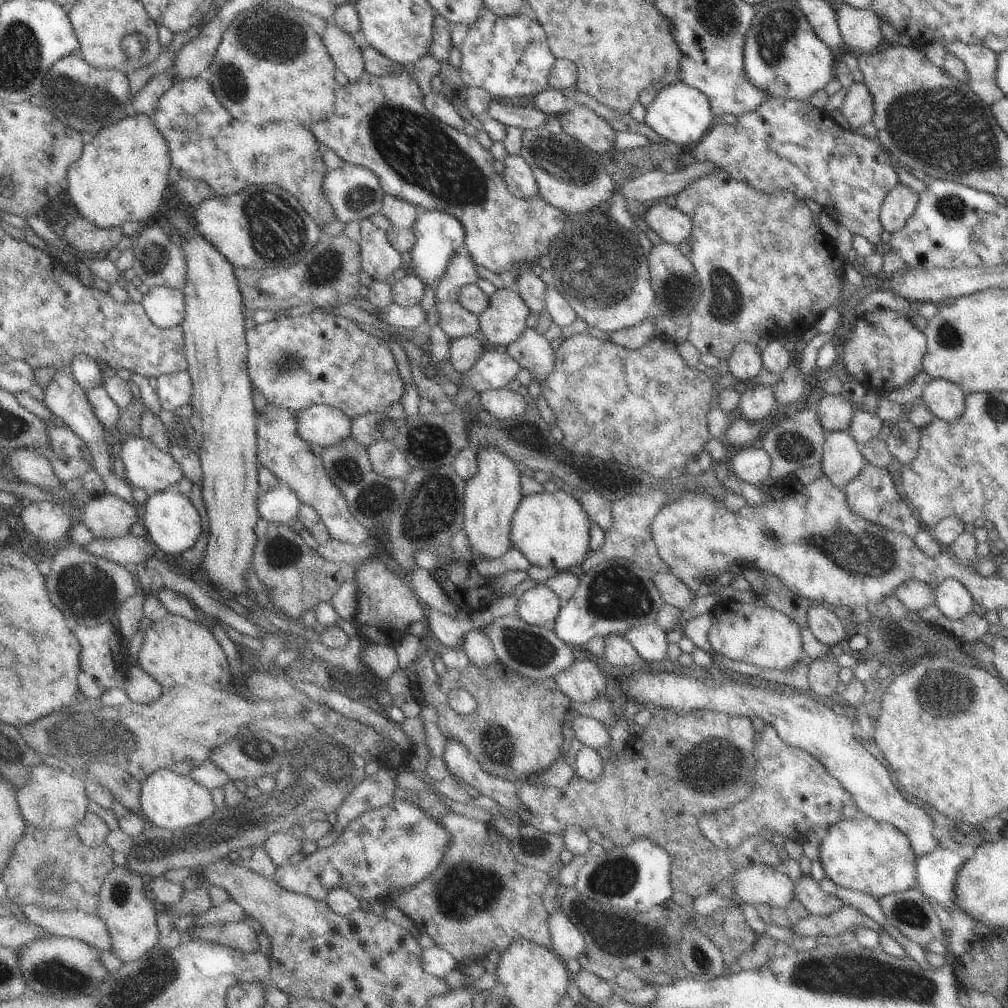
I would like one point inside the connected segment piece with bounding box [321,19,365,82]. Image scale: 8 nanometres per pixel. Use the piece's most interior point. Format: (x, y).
(347, 58)

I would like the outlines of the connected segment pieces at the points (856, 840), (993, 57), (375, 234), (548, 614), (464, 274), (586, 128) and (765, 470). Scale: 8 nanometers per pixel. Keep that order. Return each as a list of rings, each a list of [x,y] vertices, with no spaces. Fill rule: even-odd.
[[[869,817],[842,820],[830,827],[820,844],[820,861],[826,877],[834,885],[865,893],[876,900],[916,886],[916,856],[908,838],[892,824]]]
[[[962,42],[945,44],[951,54],[960,58],[968,70],[970,89],[982,98],[985,104],[994,105],[1005,98],[1002,90],[996,84],[997,54],[990,48],[979,45],[968,45]]]
[[[369,218],[360,221],[360,225],[361,268],[372,281],[387,281],[402,268],[406,258],[390,246],[387,232],[375,226]]]
[[[538,584],[522,594],[516,614],[528,625],[547,627],[557,620],[562,604],[546,584]]]
[[[464,246],[446,266],[446,274],[442,276],[436,288],[436,306],[438,308],[438,325],[450,338],[464,338],[476,336],[483,339],[480,330],[479,316],[464,310],[458,302],[458,294],[464,286],[478,282],[476,264],[465,250]]]
[[[570,105],[559,117],[565,134],[598,154],[613,152],[615,133],[604,118],[583,105]]]
[[[757,443],[731,454],[728,465],[734,479],[760,486],[771,475],[772,460]]]

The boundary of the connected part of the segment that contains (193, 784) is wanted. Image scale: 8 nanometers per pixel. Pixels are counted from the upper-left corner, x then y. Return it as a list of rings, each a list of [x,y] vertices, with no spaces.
[[[156,770],[141,786],[140,806],[153,825],[172,832],[183,832],[204,823],[216,812],[212,794],[190,775],[172,770]]]

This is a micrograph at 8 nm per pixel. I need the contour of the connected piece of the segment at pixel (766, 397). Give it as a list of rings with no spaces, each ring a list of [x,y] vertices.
[[[749,386],[740,398],[738,406],[739,416],[744,416],[750,422],[760,422],[770,416],[776,407],[774,386]]]

